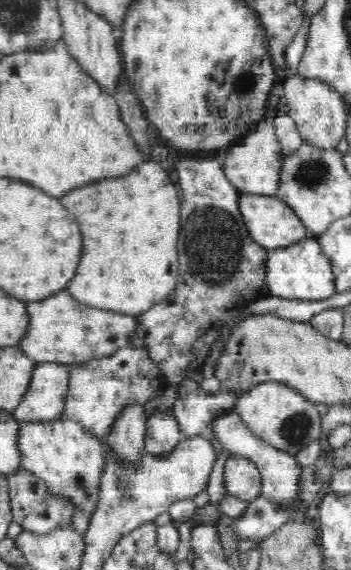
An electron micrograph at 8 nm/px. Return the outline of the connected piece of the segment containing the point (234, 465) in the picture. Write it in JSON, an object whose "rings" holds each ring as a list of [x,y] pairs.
{"rings":[[[229,457],[225,462],[225,490],[227,495],[249,502],[262,494],[259,468],[246,457]]]}

